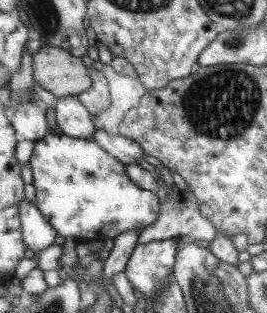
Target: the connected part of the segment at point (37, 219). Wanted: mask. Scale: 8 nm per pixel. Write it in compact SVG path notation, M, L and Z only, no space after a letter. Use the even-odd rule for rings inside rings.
M28 200L20 202L20 215L23 219L25 246L32 254L53 246L57 231L43 217L39 208Z

